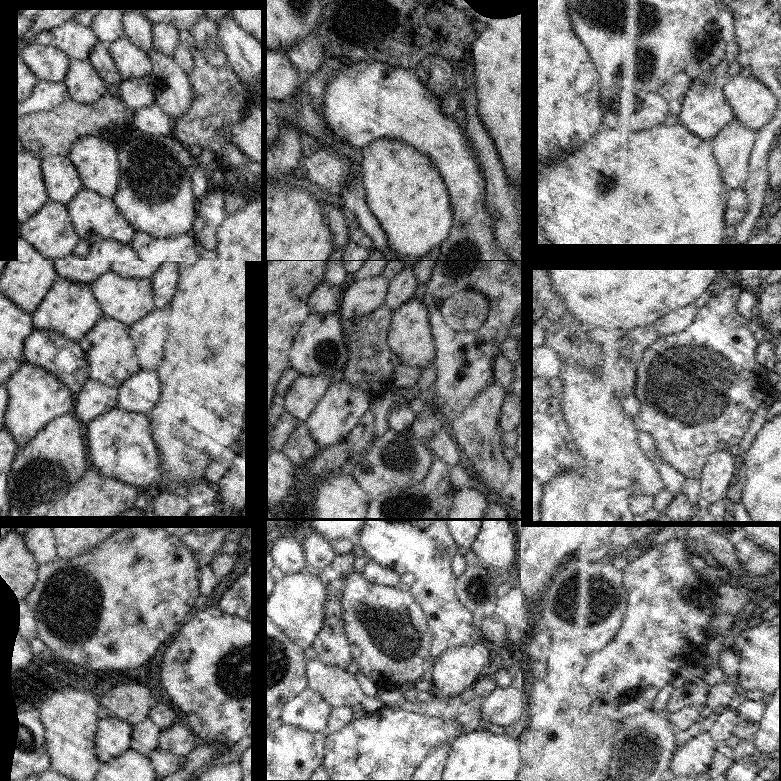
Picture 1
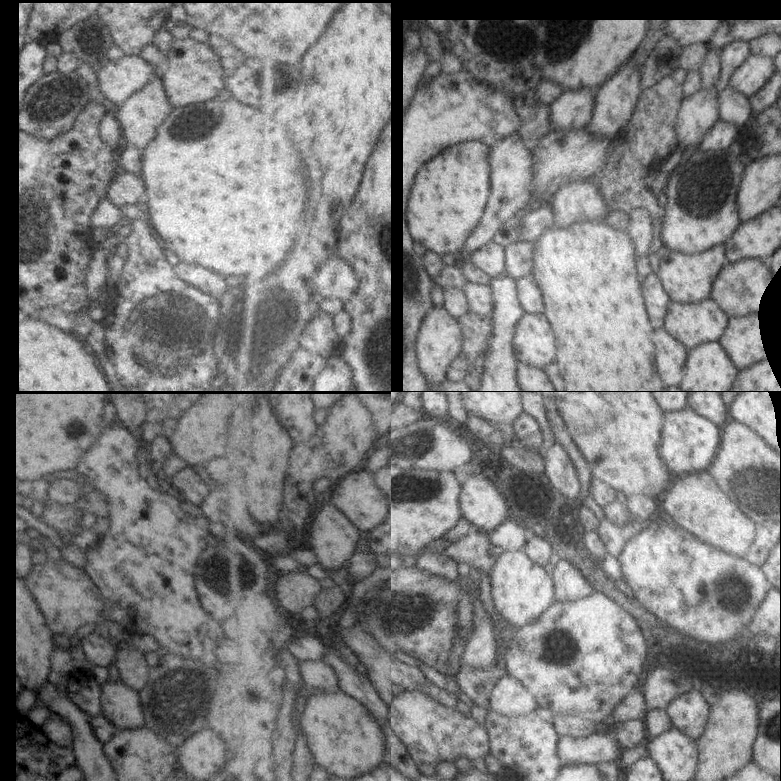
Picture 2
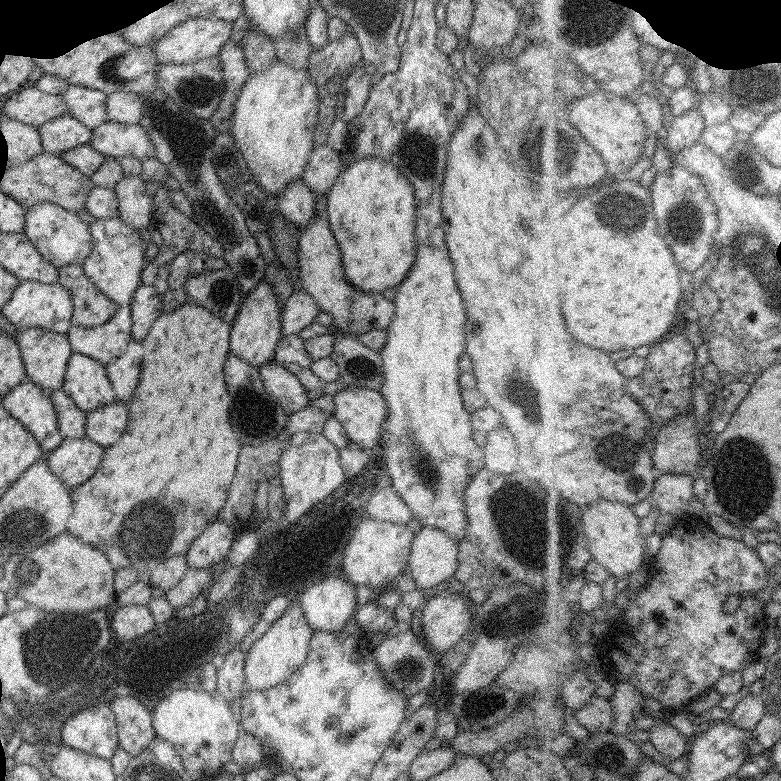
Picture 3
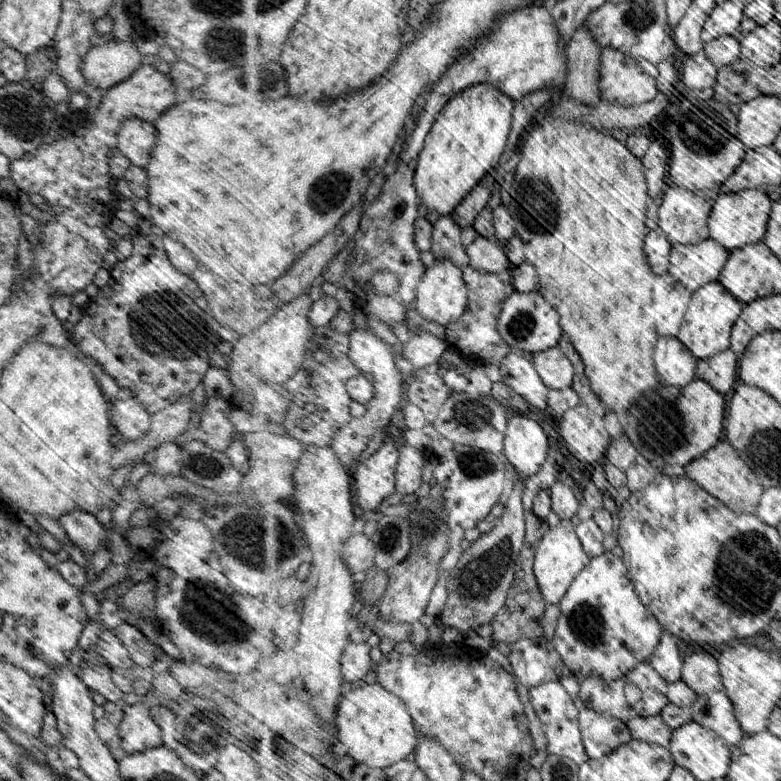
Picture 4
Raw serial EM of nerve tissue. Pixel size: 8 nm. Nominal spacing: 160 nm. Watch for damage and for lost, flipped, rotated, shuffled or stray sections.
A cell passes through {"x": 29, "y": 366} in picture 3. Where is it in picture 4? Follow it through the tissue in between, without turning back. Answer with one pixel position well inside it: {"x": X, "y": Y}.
{"x": 753, "y": 272}

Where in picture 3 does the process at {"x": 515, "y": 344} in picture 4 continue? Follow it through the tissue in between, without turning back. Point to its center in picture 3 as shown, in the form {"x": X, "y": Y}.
{"x": 254, "y": 334}

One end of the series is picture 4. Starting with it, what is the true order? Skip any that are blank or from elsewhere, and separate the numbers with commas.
4, 1, 2, 3

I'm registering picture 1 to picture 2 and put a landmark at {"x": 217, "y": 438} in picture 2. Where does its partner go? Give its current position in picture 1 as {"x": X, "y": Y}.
{"x": 620, "y": 476}

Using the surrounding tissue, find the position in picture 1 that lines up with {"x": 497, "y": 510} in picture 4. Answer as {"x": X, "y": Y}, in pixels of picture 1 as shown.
{"x": 368, "y": 558}

